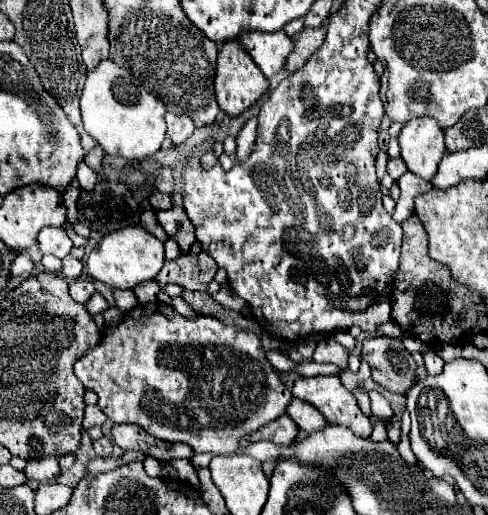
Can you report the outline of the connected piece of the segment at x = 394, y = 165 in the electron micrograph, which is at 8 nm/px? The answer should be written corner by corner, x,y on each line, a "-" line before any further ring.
398,156
398,158
392,158
390,162
388,162
388,174
394,178
394,180
398,180
404,172
406,172
408,168
406,168
406,162

